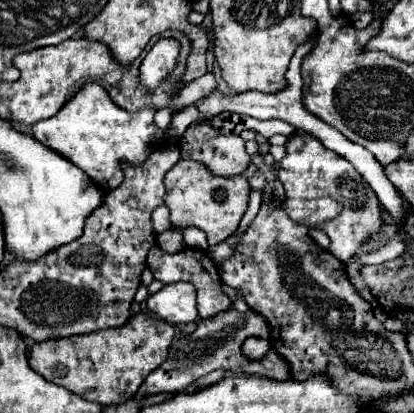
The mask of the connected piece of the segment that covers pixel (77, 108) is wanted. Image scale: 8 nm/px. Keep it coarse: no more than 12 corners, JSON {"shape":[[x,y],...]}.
{"shape":[[94,82],[36,140],[100,190],[122,184],[120,160],[164,146],[146,110],[130,114]]}

